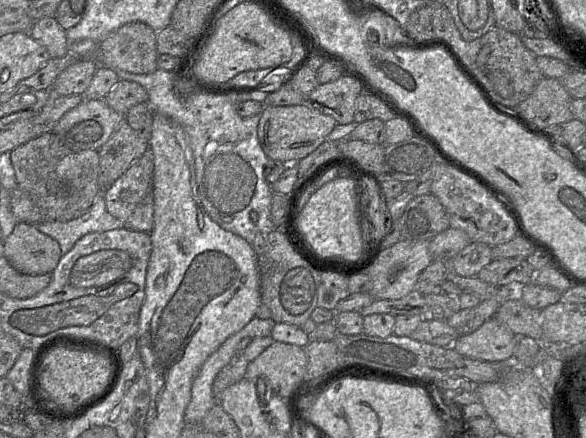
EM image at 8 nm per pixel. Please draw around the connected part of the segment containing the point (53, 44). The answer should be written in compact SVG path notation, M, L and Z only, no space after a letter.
M54 16L35 21L29 34L47 49L51 58L61 58L69 53L66 31Z

